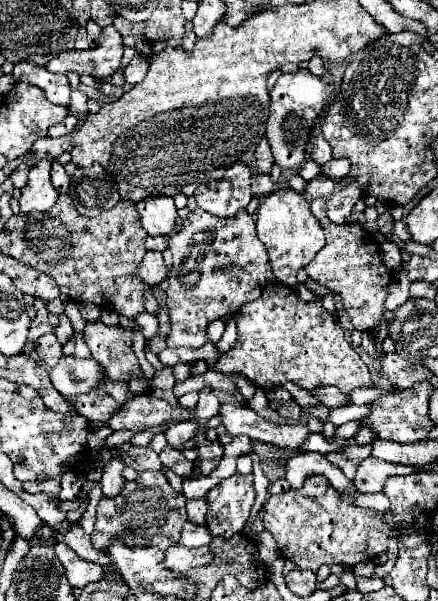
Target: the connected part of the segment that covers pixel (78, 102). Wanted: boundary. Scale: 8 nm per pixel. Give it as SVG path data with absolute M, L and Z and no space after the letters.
M73 89L71 91L71 105L69 105L69 113L77 119L81 119L85 113L87 113L87 97L79 91L79 89Z

